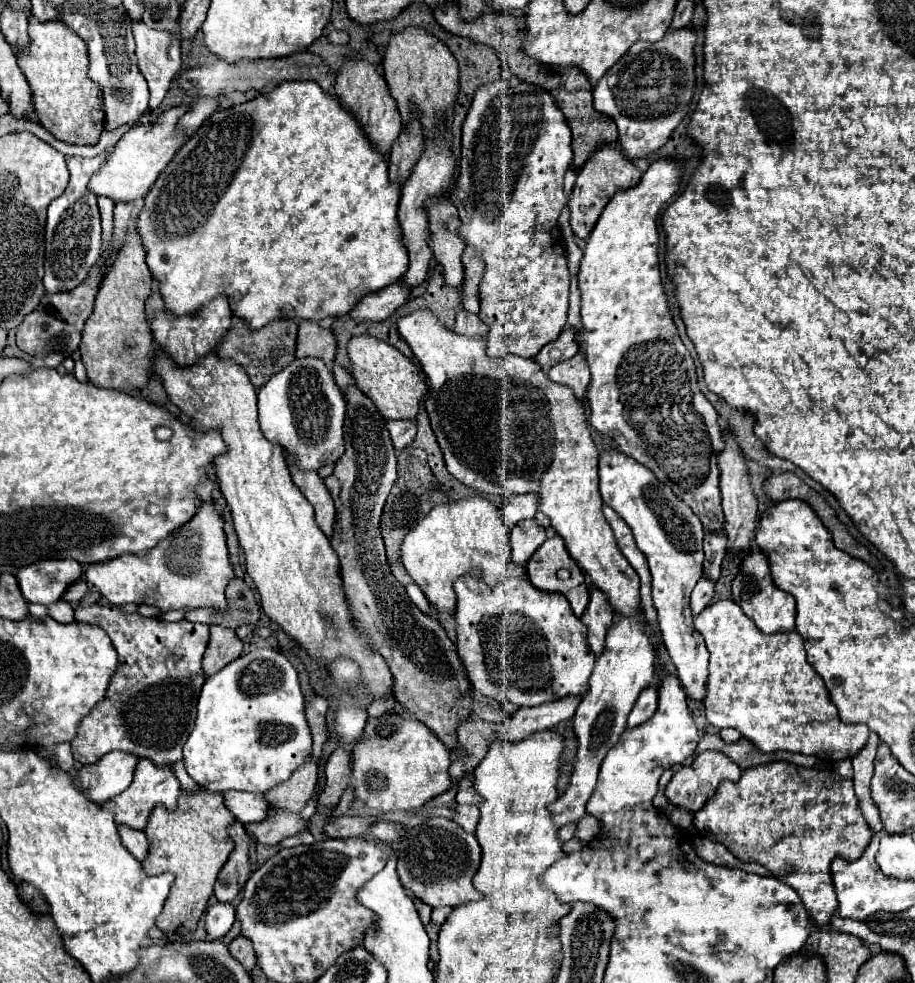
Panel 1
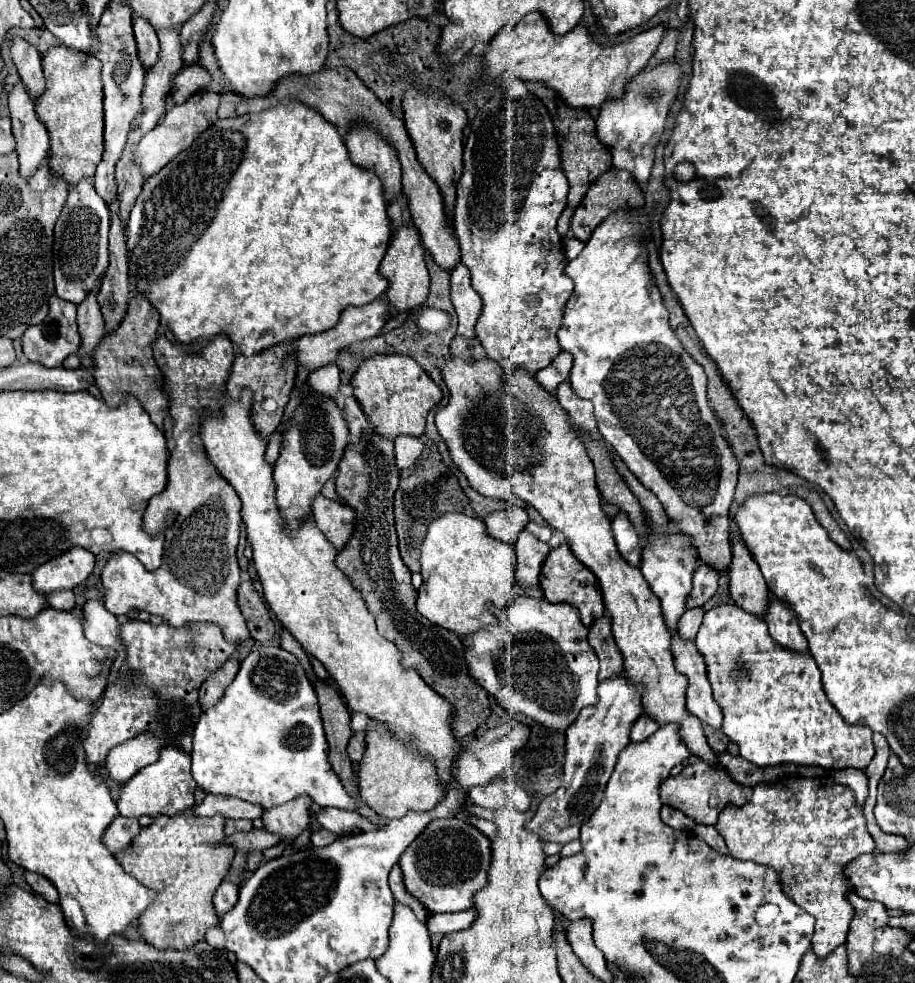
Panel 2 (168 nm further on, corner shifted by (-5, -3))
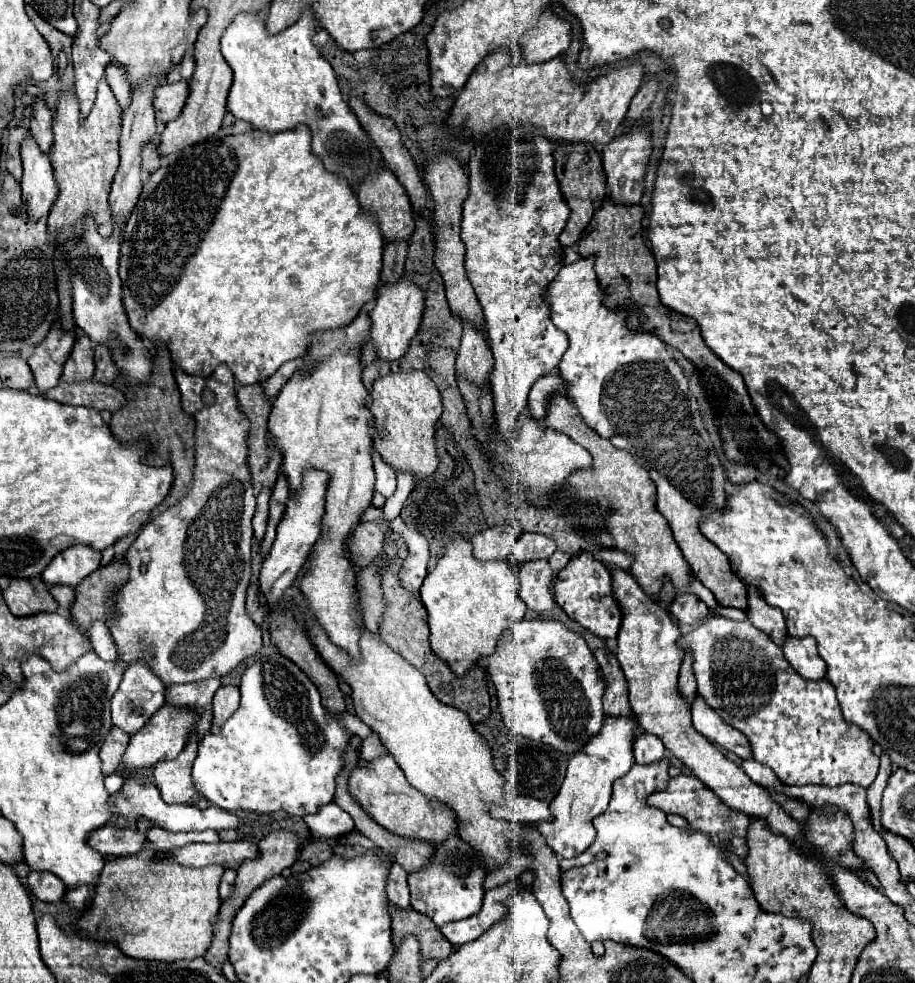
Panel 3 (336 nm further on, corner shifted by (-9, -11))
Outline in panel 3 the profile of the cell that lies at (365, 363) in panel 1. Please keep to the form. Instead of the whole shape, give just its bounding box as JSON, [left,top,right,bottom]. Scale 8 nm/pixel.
[367,372,443,480]

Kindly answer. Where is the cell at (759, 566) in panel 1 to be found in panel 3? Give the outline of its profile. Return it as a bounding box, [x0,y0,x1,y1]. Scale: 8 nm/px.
[783,636,827,680]

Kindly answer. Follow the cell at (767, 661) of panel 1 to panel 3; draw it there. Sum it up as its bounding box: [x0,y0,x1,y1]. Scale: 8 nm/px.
[679,616,879,788]

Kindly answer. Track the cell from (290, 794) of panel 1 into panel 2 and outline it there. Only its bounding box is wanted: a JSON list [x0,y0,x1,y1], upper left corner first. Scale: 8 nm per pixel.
[263,796,311,844]

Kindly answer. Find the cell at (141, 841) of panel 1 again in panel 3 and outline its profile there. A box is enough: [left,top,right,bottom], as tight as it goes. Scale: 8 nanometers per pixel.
[89,826,145,856]

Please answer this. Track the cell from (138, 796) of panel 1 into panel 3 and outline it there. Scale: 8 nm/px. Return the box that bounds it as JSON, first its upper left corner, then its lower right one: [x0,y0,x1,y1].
[151,736,209,808]

